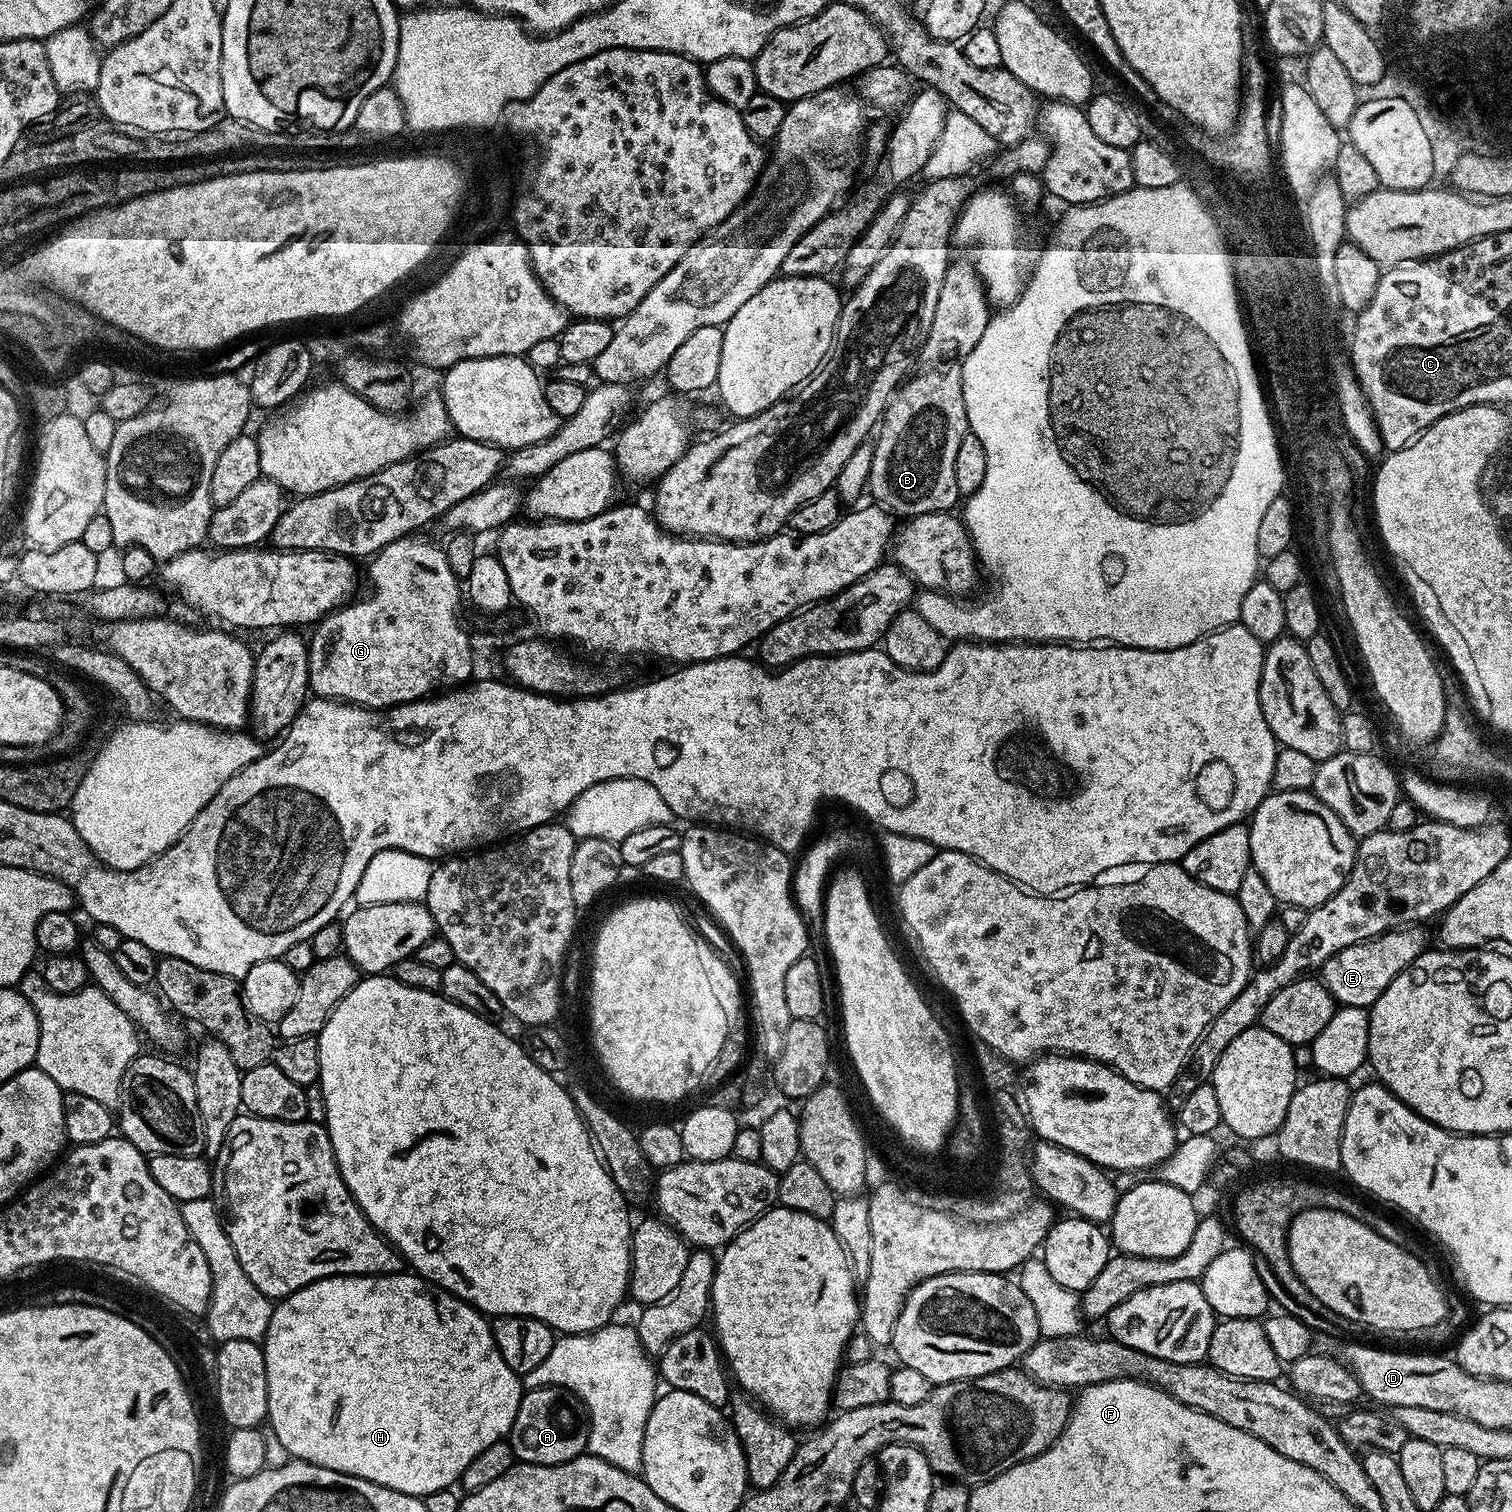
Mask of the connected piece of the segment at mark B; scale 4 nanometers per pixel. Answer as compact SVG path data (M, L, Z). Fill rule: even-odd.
M945 362L920 371L924 372L918 373L917 376L909 375L897 388L895 396L888 401L878 425L868 475L867 491L870 496L872 492L871 499L881 508L887 508L900 518L911 518L931 512L947 512L955 509L956 500L961 499L958 481L954 479L954 462L958 459L958 446L962 446L962 438L970 429L966 402L962 394L960 364Z

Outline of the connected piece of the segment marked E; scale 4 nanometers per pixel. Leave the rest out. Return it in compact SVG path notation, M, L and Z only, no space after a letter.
M1427 927L1396 928L1354 946L1346 946L1346 950L1338 950L1338 954L1319 968L1319 979L1324 981L1337 1005L1371 1009L1382 990L1386 990L1386 986L1390 986L1390 982L1394 982L1394 978L1398 978L1398 974L1402 974L1402 970L1406 970L1406 966L1410 966L1429 947L1428 932L1424 928Z

